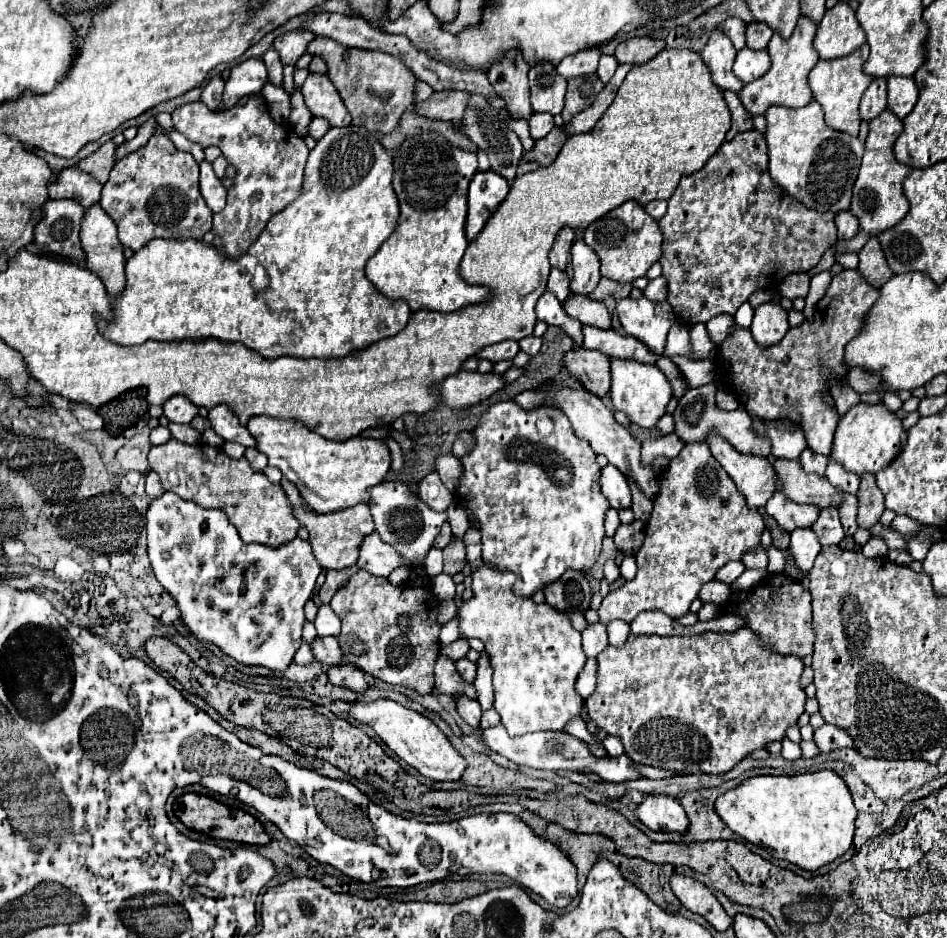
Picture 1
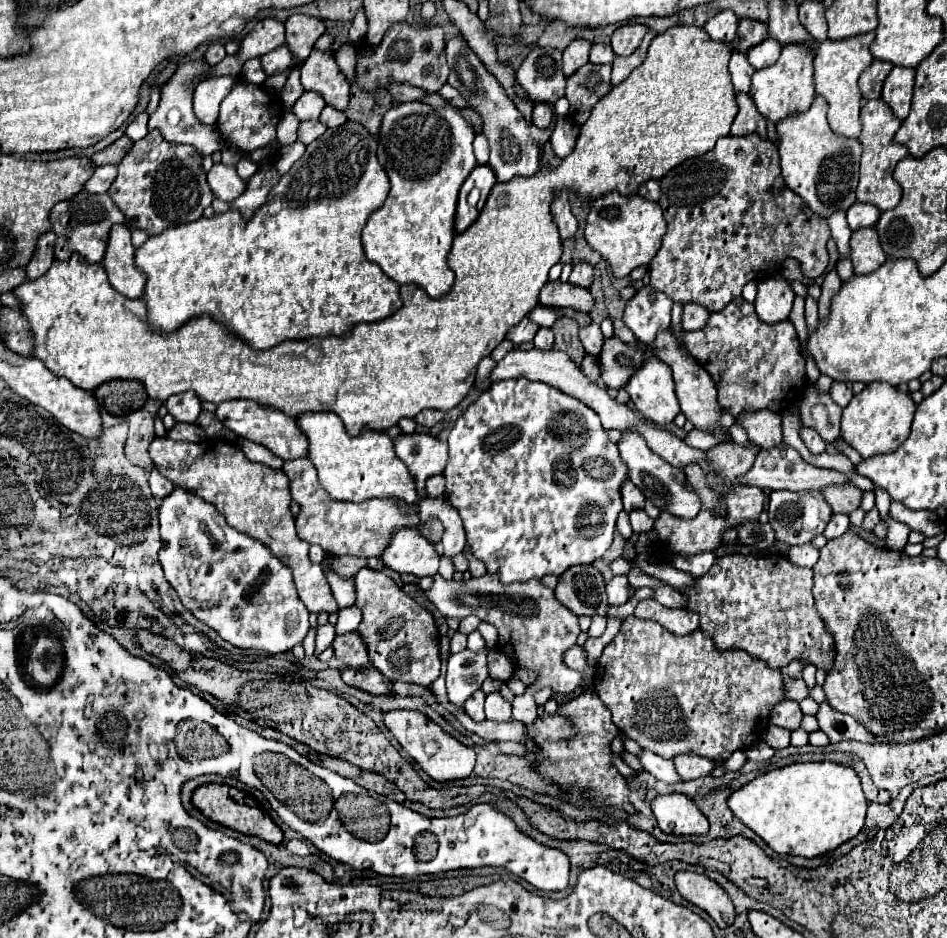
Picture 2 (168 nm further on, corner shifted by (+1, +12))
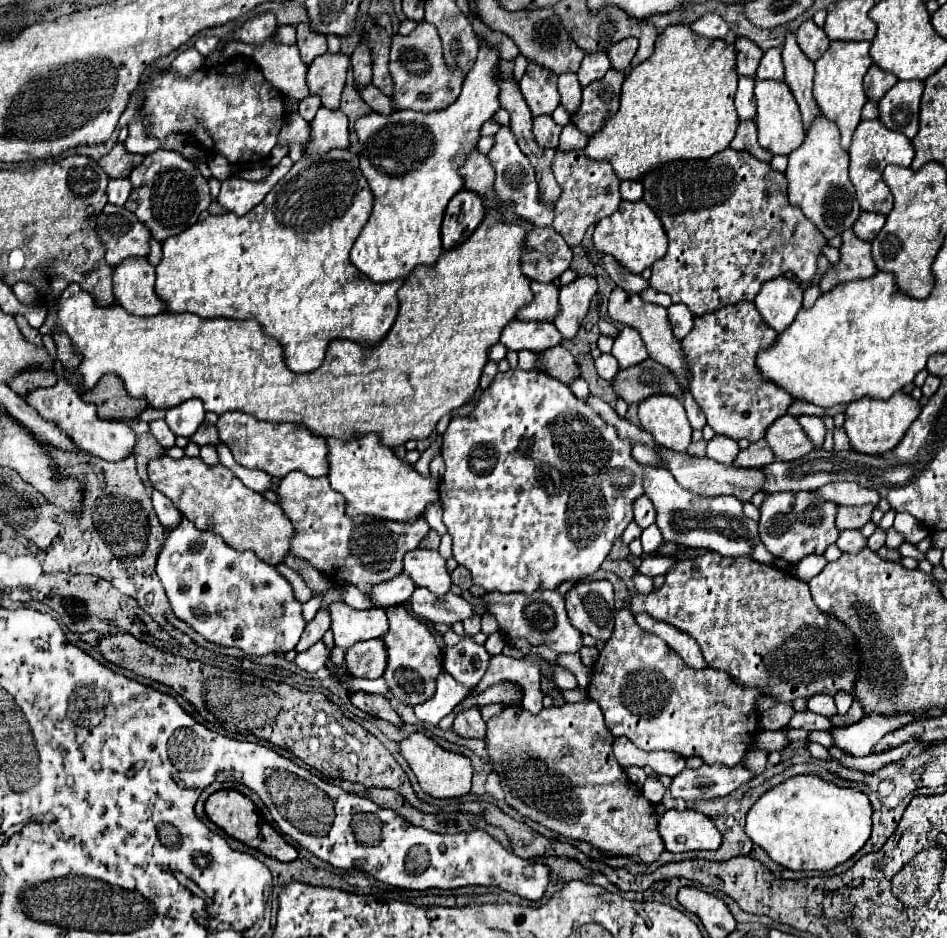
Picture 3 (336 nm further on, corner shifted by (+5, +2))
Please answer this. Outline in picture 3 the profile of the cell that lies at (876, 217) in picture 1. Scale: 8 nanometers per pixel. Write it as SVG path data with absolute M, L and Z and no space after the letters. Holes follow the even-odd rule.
M862 120L854 132L854 140L848 152L850 152L850 180L856 188L860 208L864 212L876 212L886 216L892 210L892 192L882 180L882 170L888 164L910 166L914 158L912 142L902 132L888 130L880 120Z

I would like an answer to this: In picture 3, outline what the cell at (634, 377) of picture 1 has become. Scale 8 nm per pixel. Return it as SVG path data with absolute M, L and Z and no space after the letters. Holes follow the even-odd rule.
M654 394L638 404L638 418L654 440L670 450L686 452L692 428L686 418L682 400L670 394Z

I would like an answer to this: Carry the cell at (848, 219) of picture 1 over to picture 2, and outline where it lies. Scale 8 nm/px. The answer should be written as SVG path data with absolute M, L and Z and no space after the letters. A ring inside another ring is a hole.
M852 204L850 210L846 212L848 216L848 226L850 230L858 230L858 228L874 228L878 224L878 218L880 218L880 210L876 206L870 206L870 204Z

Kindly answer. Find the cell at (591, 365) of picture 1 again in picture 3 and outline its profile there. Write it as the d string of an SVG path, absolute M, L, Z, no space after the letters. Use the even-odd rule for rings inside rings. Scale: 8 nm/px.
M644 360L630 368L620 368L612 380L612 388L626 404L640 404L652 394L680 396L674 376L654 360Z

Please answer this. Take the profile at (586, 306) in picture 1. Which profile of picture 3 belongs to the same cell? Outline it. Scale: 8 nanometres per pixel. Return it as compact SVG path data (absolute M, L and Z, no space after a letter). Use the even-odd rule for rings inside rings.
M532 282L532 292L534 292L534 302L522 308L522 312L518 312L518 320L552 322L560 308L560 302L558 302L560 290L552 282Z

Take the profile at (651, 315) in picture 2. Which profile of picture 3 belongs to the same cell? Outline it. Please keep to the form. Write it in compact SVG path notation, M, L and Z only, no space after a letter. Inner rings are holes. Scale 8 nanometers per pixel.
M624 326L622 332L618 334L618 338L614 340L612 356L618 360L618 364L622 368L628 368L630 364L638 364L638 362L646 360L648 358L648 352L644 348L642 336L634 328Z

